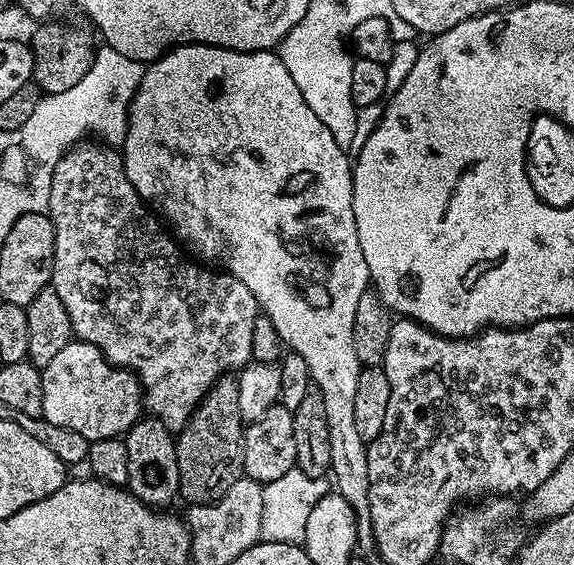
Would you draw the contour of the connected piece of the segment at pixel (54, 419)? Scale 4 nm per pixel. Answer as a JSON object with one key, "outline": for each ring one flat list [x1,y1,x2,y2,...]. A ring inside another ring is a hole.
{"outline":[[71,339,68,347,63,347,47,365,41,366,44,383,44,407,42,417,48,423,56,423,56,427,68,427,68,431,76,431,84,435,84,439,99,441,122,437,143,416,144,398,142,385,138,376,129,369,122,369,102,356,100,347,87,341]]}

